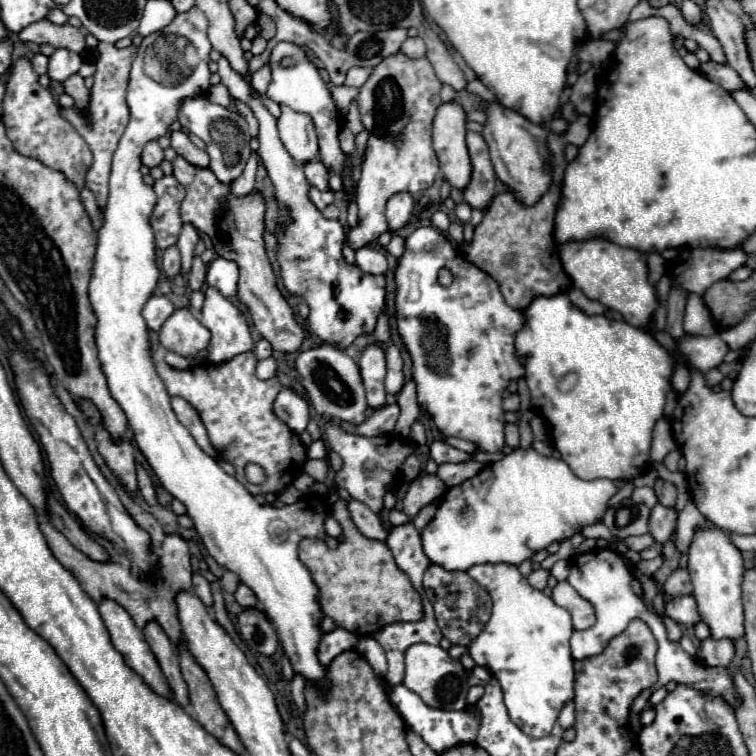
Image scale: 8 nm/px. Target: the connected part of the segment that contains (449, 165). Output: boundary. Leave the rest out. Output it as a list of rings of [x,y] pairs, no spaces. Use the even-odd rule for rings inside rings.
[[[441,103],[437,107],[435,119],[433,119],[433,149],[439,157],[439,165],[443,171],[443,177],[457,189],[465,189],[469,179],[471,179],[471,161],[469,161],[469,153],[467,153],[467,145],[465,145],[465,111],[461,105],[457,103]]]

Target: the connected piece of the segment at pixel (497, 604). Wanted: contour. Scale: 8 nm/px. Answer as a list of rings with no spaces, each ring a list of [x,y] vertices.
[[[485,563],[467,571],[491,595],[493,613],[481,635],[469,645],[477,665],[485,667],[503,687],[511,721],[529,737],[551,733],[559,711],[573,699],[573,657],[569,639],[573,625],[569,611],[533,589],[515,565]]]

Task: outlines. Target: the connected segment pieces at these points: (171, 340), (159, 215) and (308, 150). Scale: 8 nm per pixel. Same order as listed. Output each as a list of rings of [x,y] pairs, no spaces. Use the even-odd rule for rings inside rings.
[[[177,309],[161,327],[159,341],[167,351],[185,355],[191,365],[197,365],[199,351],[209,347],[209,329],[203,327],[189,309]]]
[[[163,177],[155,181],[155,193],[157,193],[157,207],[151,217],[151,225],[155,231],[155,243],[159,249],[167,249],[177,243],[179,231],[181,231],[181,217],[179,207],[185,197],[185,189],[181,183],[177,183],[175,177]]]
[[[280,105],[281,117],[277,119],[279,137],[291,155],[291,159],[303,167],[305,163],[317,159],[319,145],[317,145],[317,133],[313,127],[313,119],[305,113],[297,113],[293,109],[284,109]]]

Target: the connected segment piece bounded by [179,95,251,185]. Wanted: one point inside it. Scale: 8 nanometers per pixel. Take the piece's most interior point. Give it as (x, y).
(225, 132)

